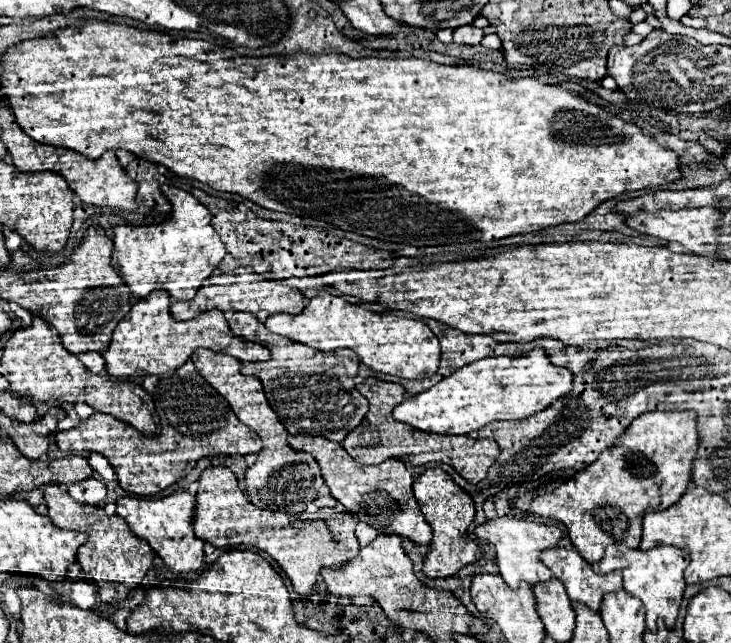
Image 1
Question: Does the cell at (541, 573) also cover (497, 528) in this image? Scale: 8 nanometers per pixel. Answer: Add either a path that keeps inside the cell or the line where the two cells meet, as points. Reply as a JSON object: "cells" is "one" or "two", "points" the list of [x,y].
{"cells":"one","points":[[540,570],[537,565]]}

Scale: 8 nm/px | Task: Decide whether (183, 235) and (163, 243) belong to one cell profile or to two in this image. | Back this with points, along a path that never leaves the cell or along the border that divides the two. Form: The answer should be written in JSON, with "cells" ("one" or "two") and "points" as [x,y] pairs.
{"cells":"one","points":[[173,239]]}

